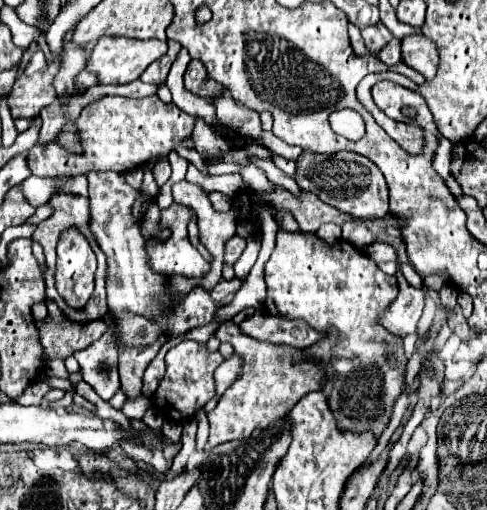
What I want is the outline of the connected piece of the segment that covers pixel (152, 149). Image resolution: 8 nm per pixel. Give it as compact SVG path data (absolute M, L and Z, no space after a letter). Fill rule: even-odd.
M104 96L84 106L78 118L78 134L82 142L82 154L66 154L58 142L48 146L36 144L30 150L28 166L36 176L76 176L82 172L114 171L126 172L142 166L154 156L166 156L176 144L191 136L194 118L184 114L176 104L164 104L158 96L148 98L122 98ZM148 108L154 108L152 112Z

